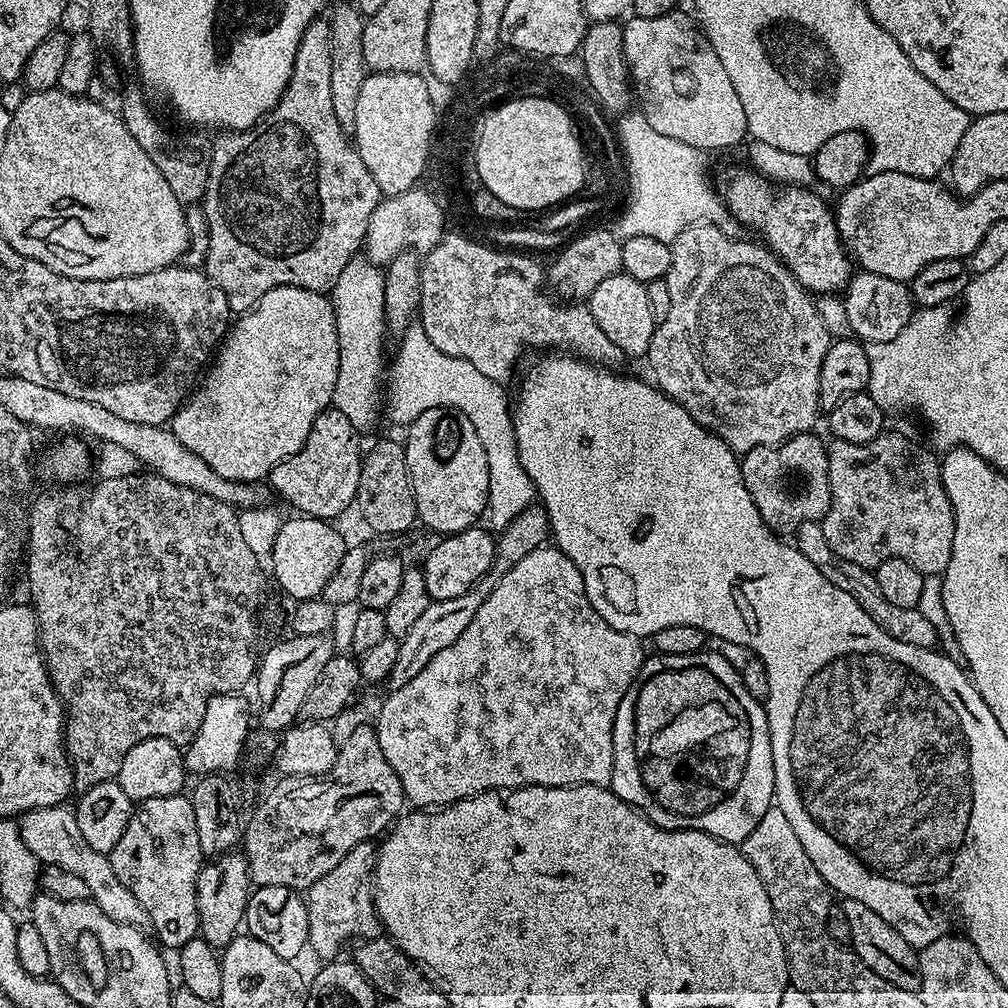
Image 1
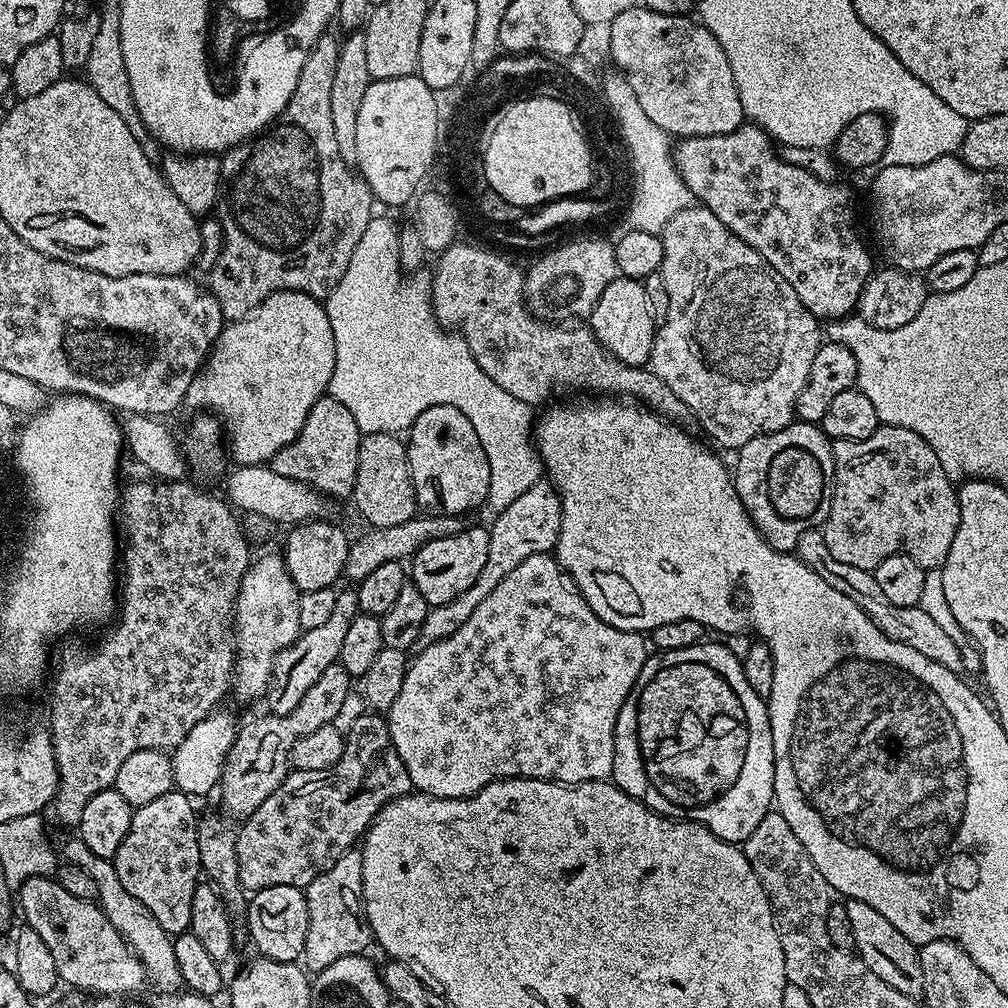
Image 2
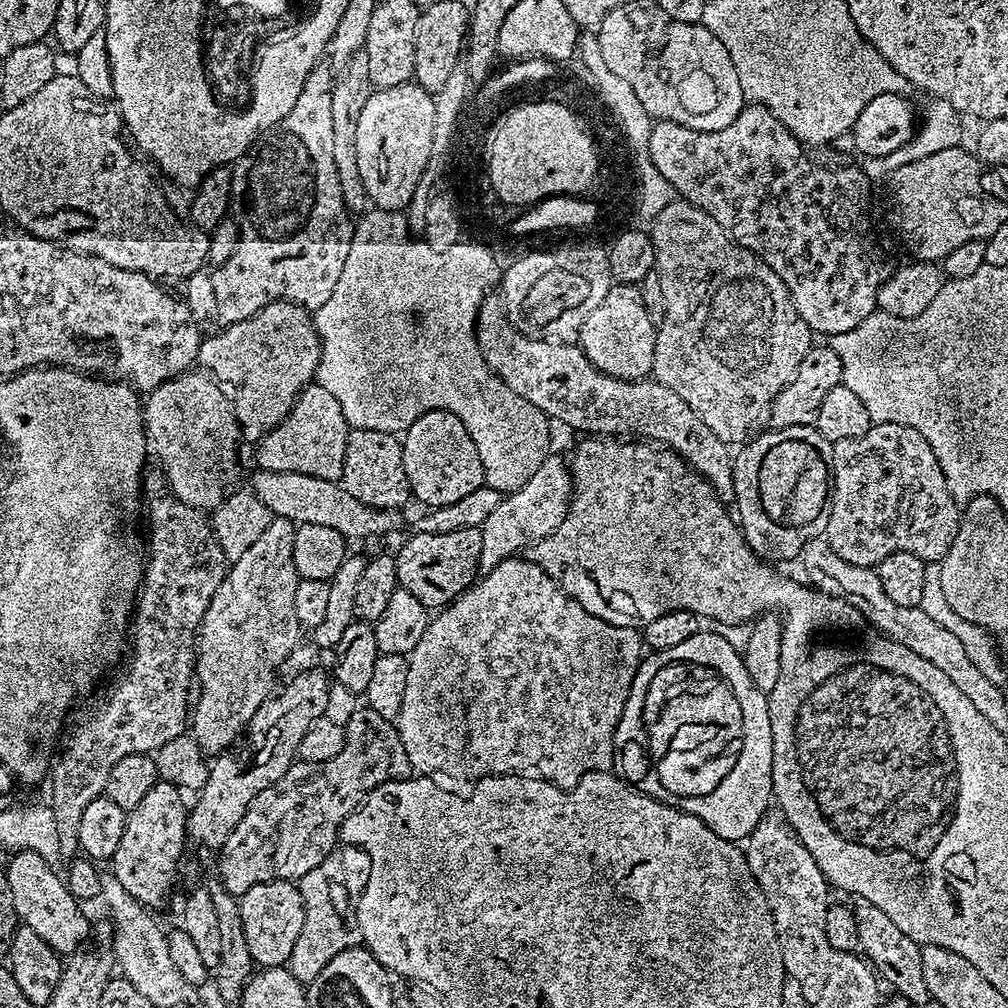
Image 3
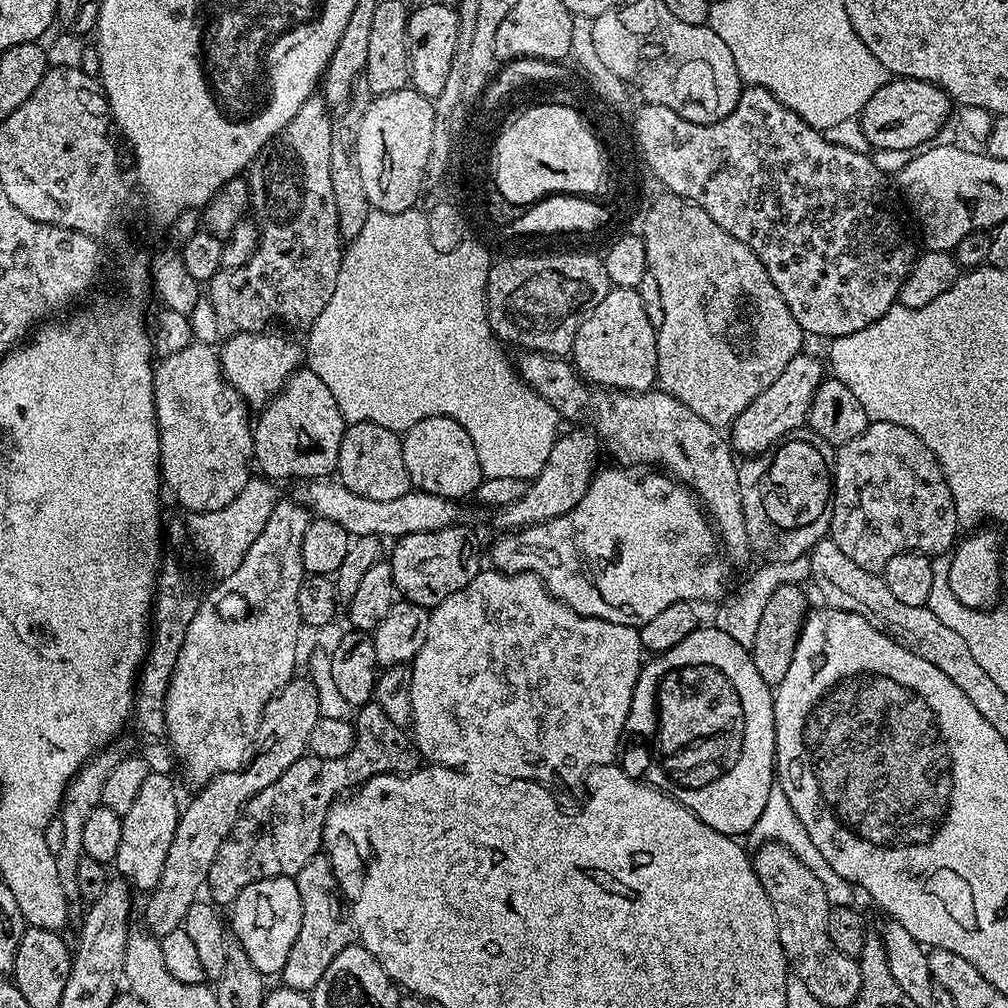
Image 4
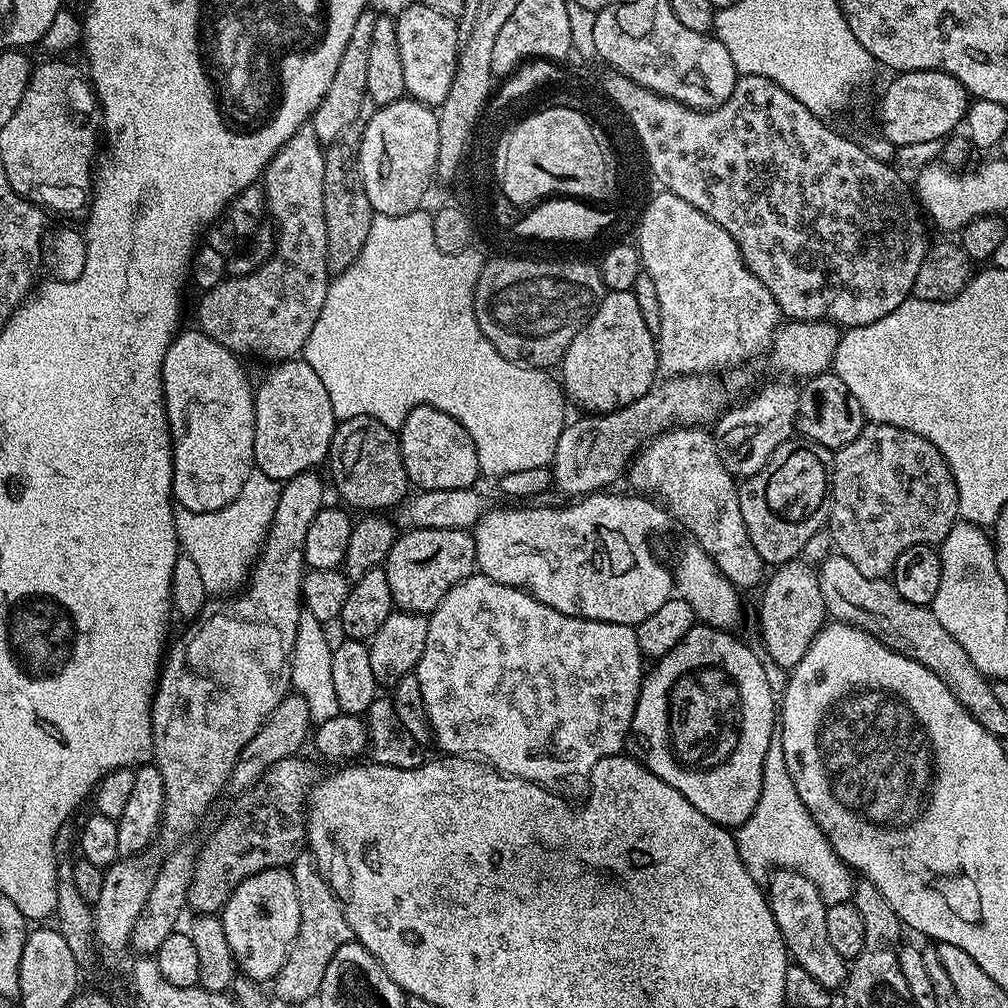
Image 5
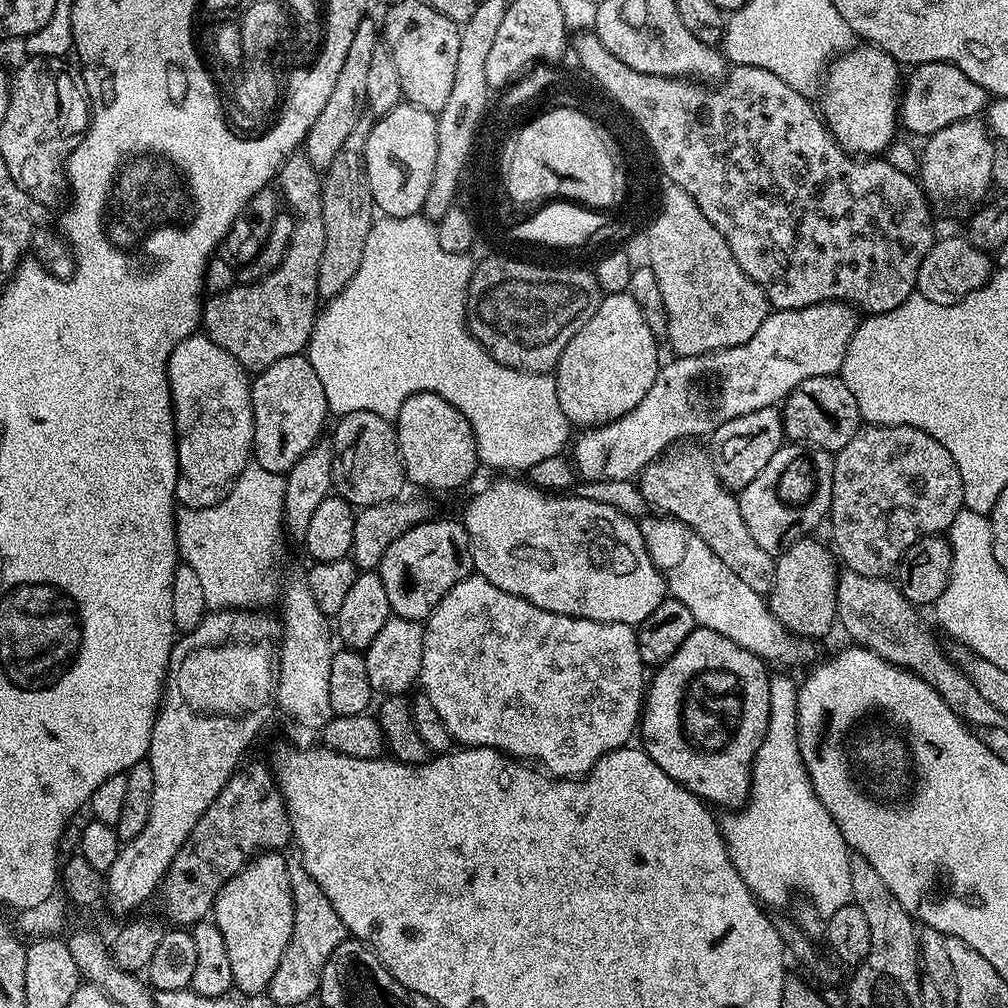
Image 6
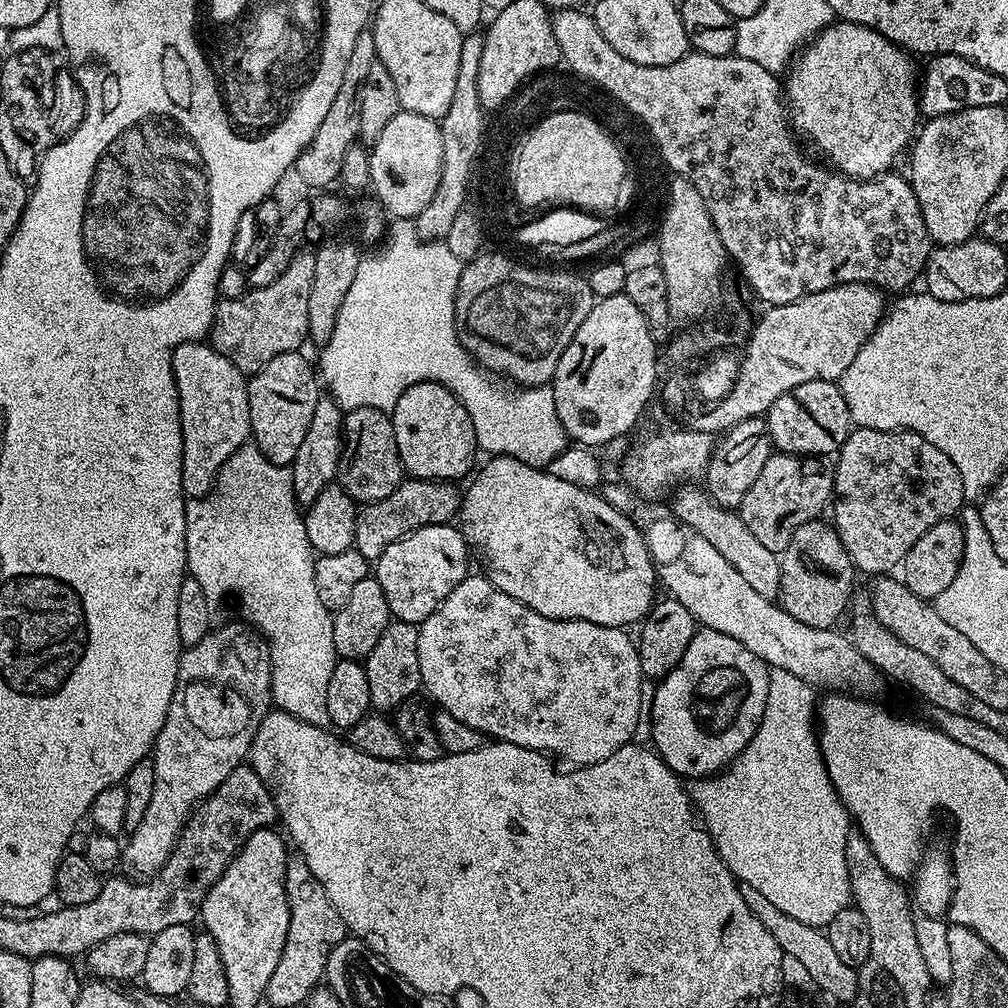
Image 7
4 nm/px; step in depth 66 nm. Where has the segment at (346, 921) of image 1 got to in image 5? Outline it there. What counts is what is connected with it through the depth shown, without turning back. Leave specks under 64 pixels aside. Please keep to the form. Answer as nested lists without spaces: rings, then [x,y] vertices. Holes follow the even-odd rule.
[[[304,850],[292,861],[290,871],[294,878],[294,890],[298,890],[298,934],[286,954],[286,962],[282,962],[282,970],[276,976],[274,987],[276,987],[276,996],[280,1000],[285,1000],[288,1004],[304,1004],[307,1000],[315,1001],[320,994],[322,986],[322,977],[326,975],[326,966],[330,966],[330,958],[342,950],[342,946],[353,939],[350,926],[344,917],[344,907],[340,904],[330,886],[322,878],[322,874],[316,869],[312,859],[312,853]]]

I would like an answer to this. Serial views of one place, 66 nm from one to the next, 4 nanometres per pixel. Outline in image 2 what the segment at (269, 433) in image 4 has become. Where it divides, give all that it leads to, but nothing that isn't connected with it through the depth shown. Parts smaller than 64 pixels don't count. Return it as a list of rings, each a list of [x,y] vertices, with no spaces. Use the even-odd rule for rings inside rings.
[[[331,394],[320,397],[306,414],[306,422],[294,442],[282,449],[270,461],[270,467],[285,478],[297,480],[311,487],[321,496],[351,497],[358,472],[358,450],[362,433],[350,410]]]

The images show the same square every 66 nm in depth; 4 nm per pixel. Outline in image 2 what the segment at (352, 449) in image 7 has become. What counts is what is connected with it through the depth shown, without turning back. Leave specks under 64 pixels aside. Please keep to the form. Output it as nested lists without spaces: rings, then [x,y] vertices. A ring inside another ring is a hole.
[[[390,432],[361,435],[356,484],[352,488],[350,500],[356,503],[357,510],[369,520],[367,523],[373,528],[398,526],[398,522],[406,522],[417,515],[418,505],[410,478],[408,450],[399,435]]]

